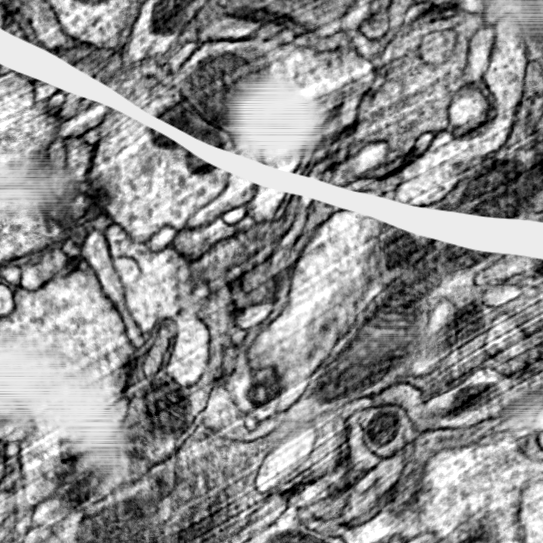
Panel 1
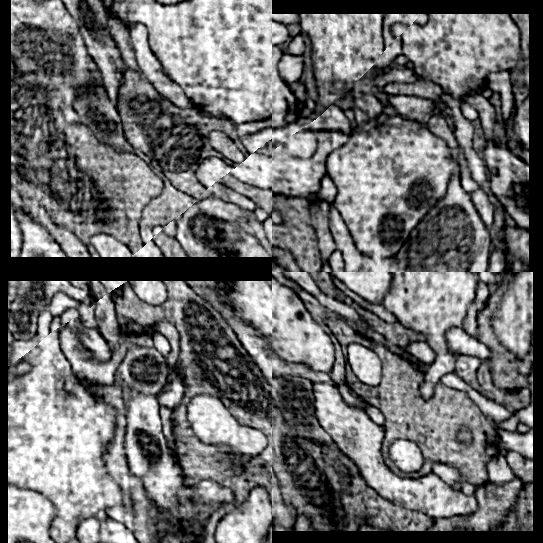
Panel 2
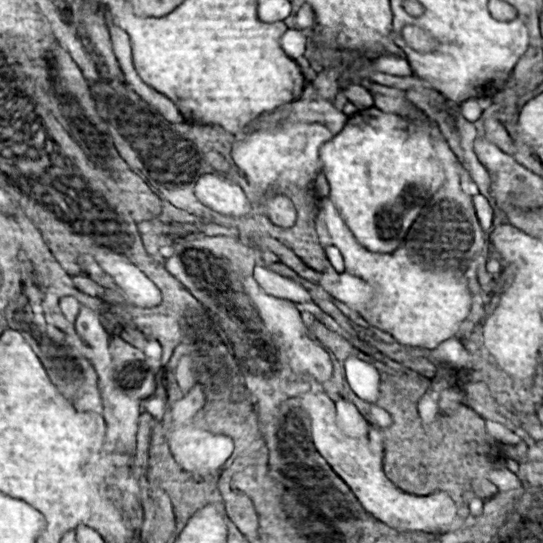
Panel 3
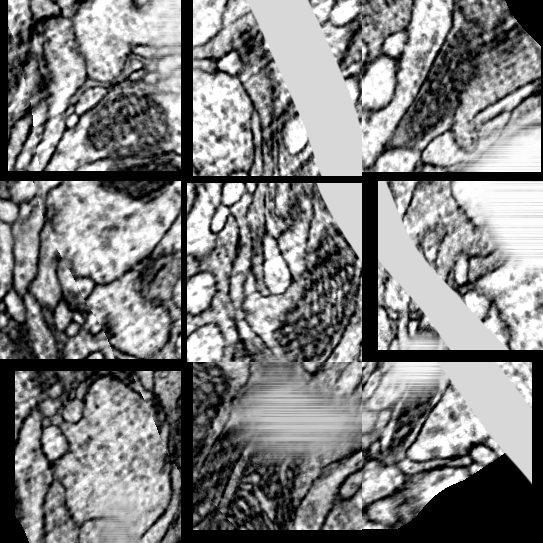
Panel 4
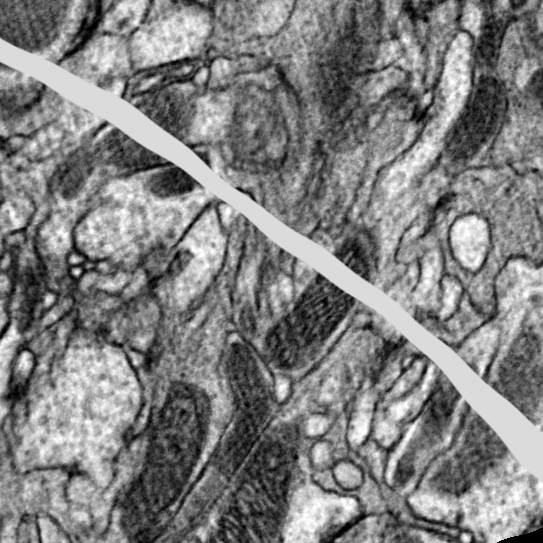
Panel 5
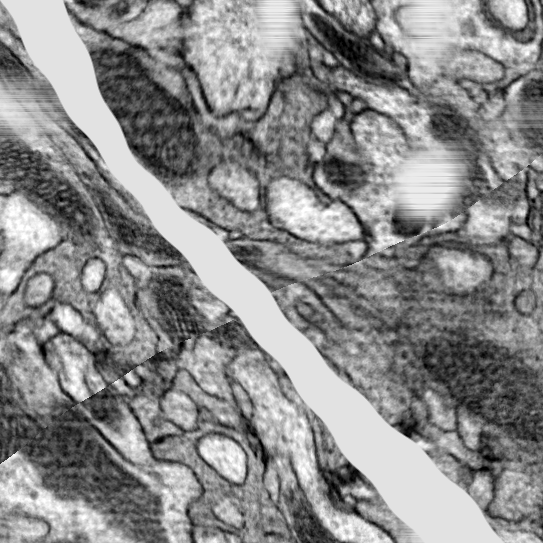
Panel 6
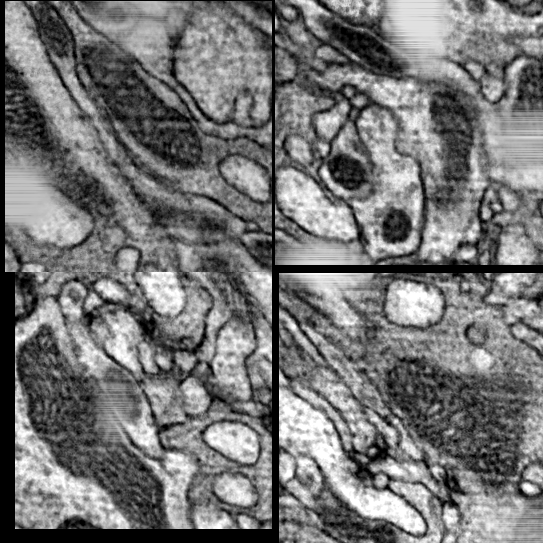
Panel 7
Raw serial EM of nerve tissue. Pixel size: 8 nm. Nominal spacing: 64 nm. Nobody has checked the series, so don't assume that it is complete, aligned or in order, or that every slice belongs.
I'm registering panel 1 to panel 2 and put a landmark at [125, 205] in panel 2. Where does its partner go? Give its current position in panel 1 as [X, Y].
[228, 457]

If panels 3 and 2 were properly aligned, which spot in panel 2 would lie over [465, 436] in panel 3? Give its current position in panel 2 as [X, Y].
[461, 422]

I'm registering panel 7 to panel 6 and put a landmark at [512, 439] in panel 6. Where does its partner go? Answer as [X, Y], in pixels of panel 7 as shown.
[476, 472]

